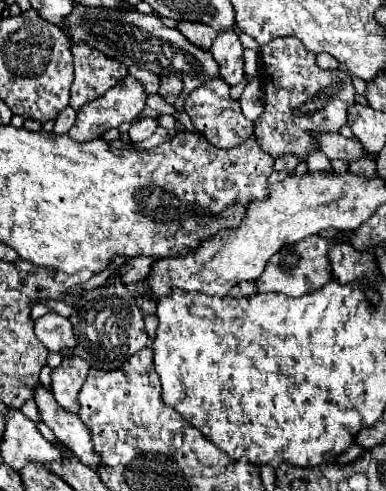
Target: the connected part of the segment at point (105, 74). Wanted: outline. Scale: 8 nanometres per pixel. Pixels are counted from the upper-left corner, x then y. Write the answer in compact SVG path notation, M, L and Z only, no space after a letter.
M73 45L75 79L71 85L71 107L81 109L85 103L101 97L107 89L115 87L127 75L127 67L119 61L103 57L89 45Z

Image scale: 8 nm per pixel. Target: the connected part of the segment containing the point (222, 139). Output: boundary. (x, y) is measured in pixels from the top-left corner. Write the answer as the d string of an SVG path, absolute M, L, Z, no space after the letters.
M207 81L207 85L201 85L185 99L185 111L191 117L193 127L215 147L219 149L231 149L233 145L243 143L253 133L253 123L247 121L241 113L241 107L237 101L229 97L229 87L225 81Z

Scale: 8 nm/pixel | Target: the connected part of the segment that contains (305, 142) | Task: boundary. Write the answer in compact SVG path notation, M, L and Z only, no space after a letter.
M279 37L261 47L259 79L265 91L265 111L255 123L255 135L275 159L291 153L305 161L307 151L317 149L311 131L339 131L347 123L347 107L355 103L351 77L341 69L319 69L315 53L307 51L295 37Z

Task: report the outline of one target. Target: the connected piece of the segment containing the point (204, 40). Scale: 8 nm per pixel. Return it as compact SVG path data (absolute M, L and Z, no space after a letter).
M181 21L177 25L177 29L197 47L201 49L209 49L211 47L211 27L209 25L199 25L199 23L189 23L189 21Z

